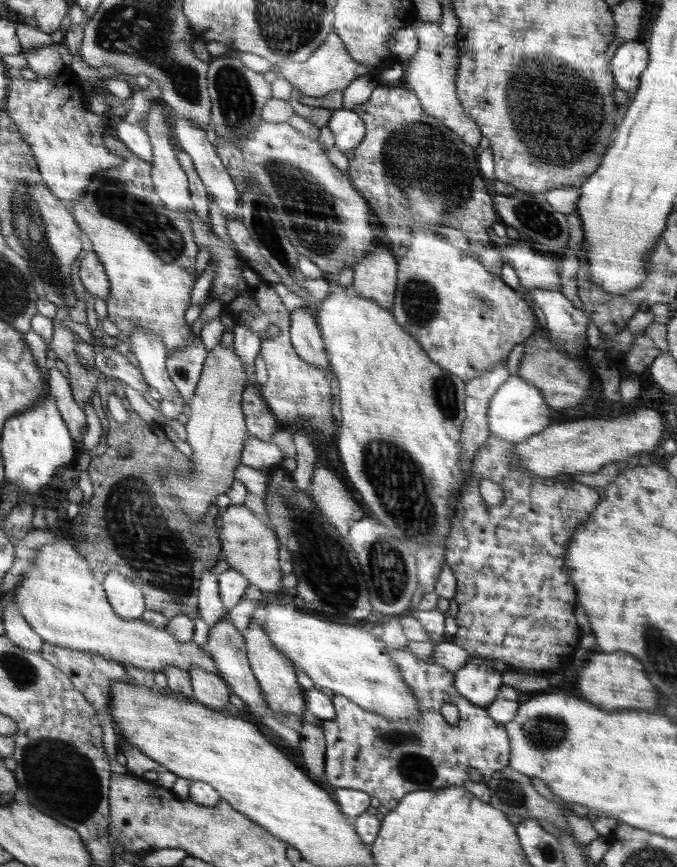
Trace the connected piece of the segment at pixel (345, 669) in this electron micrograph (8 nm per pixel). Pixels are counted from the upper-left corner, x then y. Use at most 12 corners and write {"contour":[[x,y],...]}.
{"contour":[[271,597],[264,633],[314,684],[420,720],[382,639]]}

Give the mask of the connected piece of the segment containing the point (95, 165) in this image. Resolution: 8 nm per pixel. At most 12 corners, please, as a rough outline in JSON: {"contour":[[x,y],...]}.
{"contour":[[67,66],[14,75],[6,111],[45,185],[71,206],[94,172],[125,161],[106,148]]}

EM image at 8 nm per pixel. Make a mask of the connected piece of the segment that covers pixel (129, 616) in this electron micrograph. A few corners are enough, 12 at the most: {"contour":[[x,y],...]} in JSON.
{"contour":[[118,572],[106,577],[113,612],[126,621],[141,619],[141,588]]}

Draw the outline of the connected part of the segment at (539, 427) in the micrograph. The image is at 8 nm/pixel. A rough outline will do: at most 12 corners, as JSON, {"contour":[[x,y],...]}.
{"contour":[[510,375],[490,399],[492,435],[518,443],[550,425],[536,386]]}

